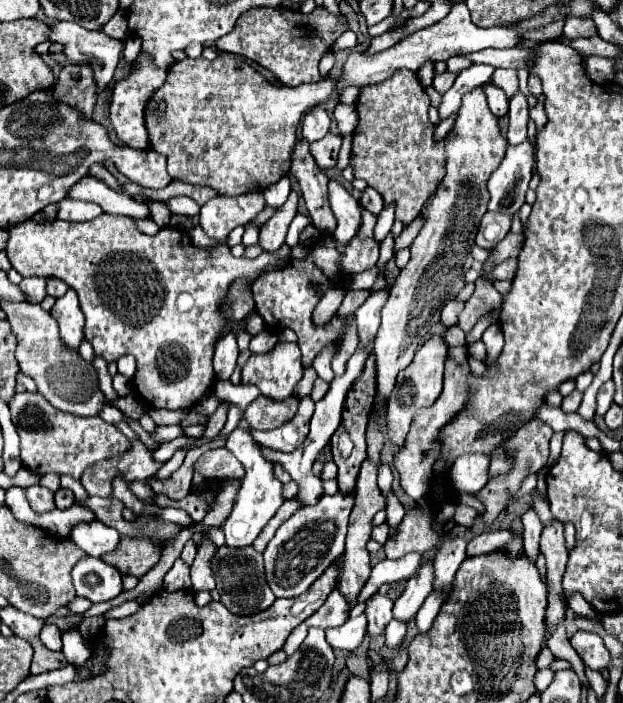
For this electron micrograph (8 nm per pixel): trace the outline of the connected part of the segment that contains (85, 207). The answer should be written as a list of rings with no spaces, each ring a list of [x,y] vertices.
[[[61,200],[59,202],[59,214],[57,218],[63,220],[91,220],[103,214],[103,208],[93,202],[81,202],[81,200]]]

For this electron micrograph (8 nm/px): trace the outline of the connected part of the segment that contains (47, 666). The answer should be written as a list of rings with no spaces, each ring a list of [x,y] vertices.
[[[32,639],[29,642],[34,649],[30,674],[37,675],[67,666],[67,660],[61,651],[58,653],[48,650],[40,639]]]

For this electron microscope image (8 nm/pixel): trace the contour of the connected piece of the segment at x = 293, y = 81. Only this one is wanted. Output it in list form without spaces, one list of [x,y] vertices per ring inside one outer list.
[[[325,6],[313,10],[313,24],[301,24],[301,12],[291,8],[251,8],[251,12],[241,14],[233,32],[217,40],[219,52],[231,52],[269,68],[285,86],[299,86],[305,82],[319,82],[319,62],[325,52],[333,54],[335,40],[349,30],[347,18],[343,14],[335,16]]]

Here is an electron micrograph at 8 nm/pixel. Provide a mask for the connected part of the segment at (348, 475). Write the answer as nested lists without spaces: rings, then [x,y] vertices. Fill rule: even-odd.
[[[373,356],[367,360],[365,370],[361,372],[361,376],[357,378],[357,382],[353,384],[353,388],[349,390],[347,398],[345,398],[345,406],[343,406],[343,420],[341,426],[337,428],[337,432],[331,436],[331,444],[333,444],[333,460],[339,468],[337,474],[337,482],[339,482],[339,492],[353,492],[355,488],[355,480],[359,476],[359,466],[367,456],[367,446],[365,446],[365,428],[367,428],[367,414],[373,406],[375,400],[375,360]],[[337,454],[339,454],[339,462],[337,462]]]

